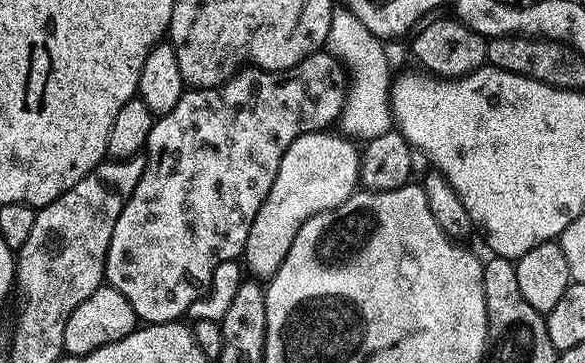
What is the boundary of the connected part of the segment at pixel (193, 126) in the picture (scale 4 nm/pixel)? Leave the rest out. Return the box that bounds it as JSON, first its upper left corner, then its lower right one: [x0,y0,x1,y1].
[105,49,349,323]

